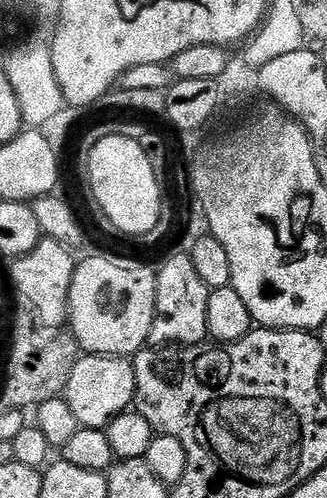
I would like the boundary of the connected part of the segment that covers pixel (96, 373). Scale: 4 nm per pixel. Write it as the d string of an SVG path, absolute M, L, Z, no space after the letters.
M89 354L77 357L63 392L74 416L85 430L104 430L119 414L135 403L134 368L127 357L111 358L109 354Z

